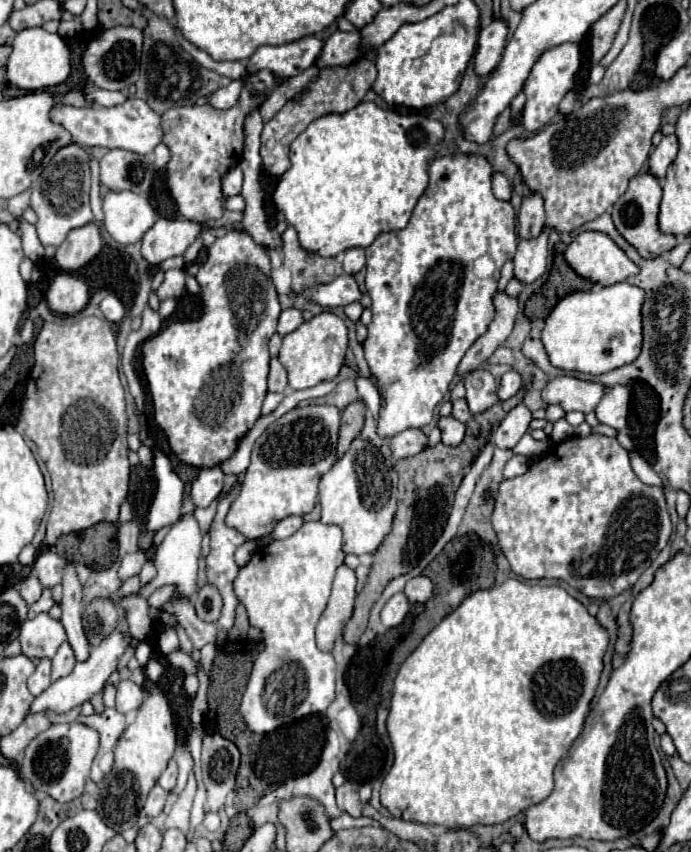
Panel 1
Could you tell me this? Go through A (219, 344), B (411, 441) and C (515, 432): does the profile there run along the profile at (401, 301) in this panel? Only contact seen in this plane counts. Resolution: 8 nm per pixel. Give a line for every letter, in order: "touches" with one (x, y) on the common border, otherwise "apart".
A: apart
B: touches (405, 430)
C: apart

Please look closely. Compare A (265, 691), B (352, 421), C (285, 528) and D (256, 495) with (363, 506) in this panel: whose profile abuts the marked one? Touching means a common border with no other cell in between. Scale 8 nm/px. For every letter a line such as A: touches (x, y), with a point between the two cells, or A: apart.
A: touches (340, 530)
B: touches (348, 447)
C: apart
D: touches (324, 475)

